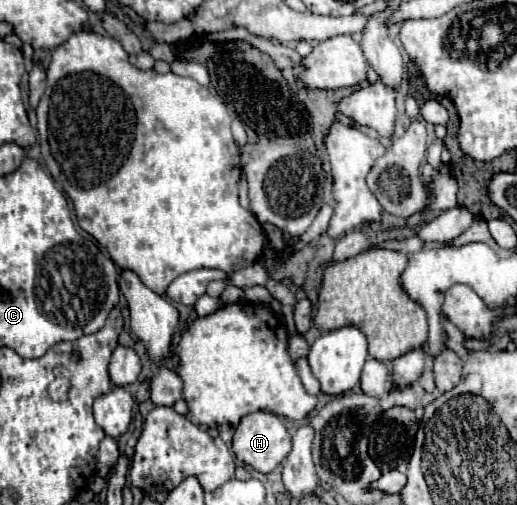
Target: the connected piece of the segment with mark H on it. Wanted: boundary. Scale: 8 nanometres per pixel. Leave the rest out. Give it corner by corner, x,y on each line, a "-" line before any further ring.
258,411
258,413
246,415
240,421
240,425
234,433
234,443
232,443
232,451
234,451
236,459
242,461
244,465
250,465
252,469
256,469
260,473
274,471
274,467
280,465
288,457
290,449
292,449
292,441
288,437
288,431
286,431
282,419
268,411

